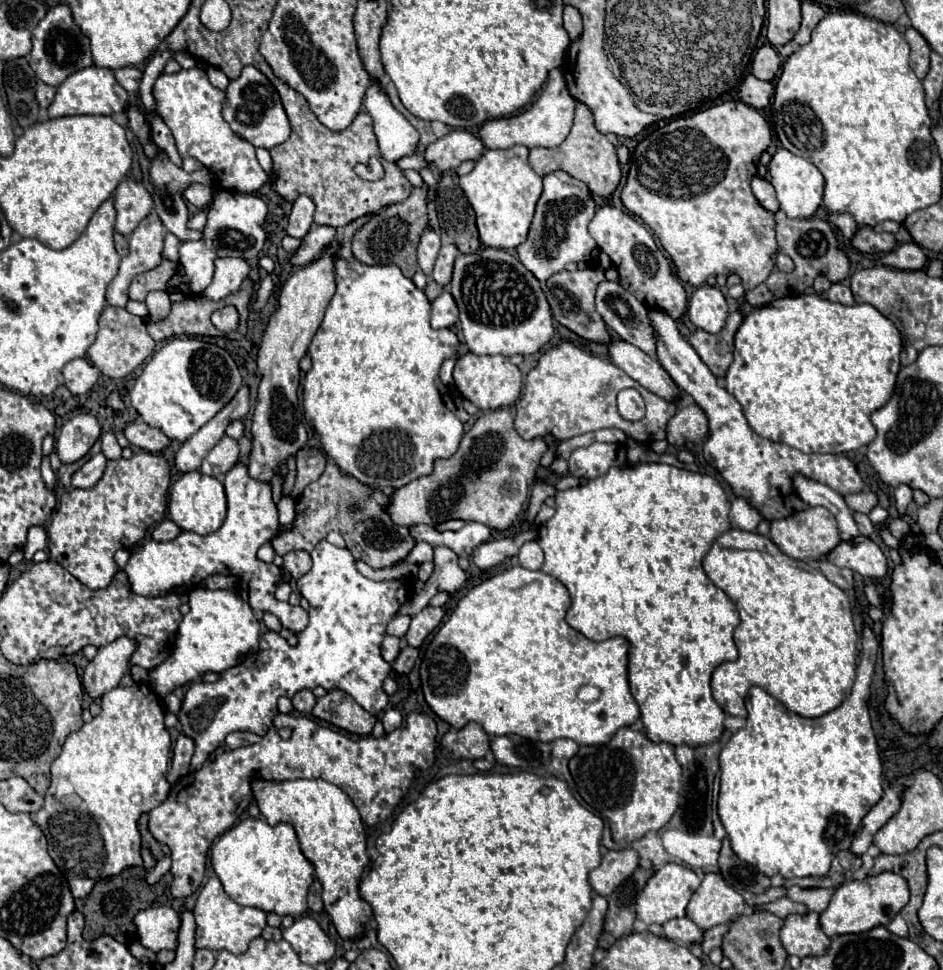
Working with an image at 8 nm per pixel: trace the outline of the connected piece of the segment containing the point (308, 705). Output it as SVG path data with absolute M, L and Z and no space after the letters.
M301 690L301 692L297 692L297 694L293 696L293 706L295 706L295 710L299 710L301 714L311 714L315 702L317 702L317 698L313 696L311 690Z

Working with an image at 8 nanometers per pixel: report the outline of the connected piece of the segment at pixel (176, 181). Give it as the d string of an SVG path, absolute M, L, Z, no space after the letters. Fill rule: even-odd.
M159 154L157 160L151 162L149 178L155 188L155 212L169 232L173 232L179 240L201 240L201 232L187 230L187 204L181 196L183 188L193 182L191 174L185 174L179 166L175 166L167 154Z

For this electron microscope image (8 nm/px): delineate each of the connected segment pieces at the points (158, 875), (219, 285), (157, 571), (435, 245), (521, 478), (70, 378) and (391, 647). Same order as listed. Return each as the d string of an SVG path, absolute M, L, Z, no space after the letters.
M169 856L161 858L161 860L157 862L157 866L155 866L153 870L149 870L149 884L159 882L159 880L169 872L169 868L171 868L171 858L169 858Z
M233 256L217 258L213 282L201 294L209 296L211 300L221 300L221 298L229 296L231 292L235 292L239 288L239 284L247 278L247 274L249 274L249 266L243 258L233 258Z
M235 464L227 472L223 484L227 494L227 518L217 532L205 536L181 532L175 540L149 540L131 552L125 572L129 574L133 592L139 596L167 596L175 590L197 586L201 580L213 574L231 574L239 578L243 596L255 612L271 612L285 628L299 634L307 626L307 612L301 606L291 606L289 602L275 598L275 590L283 576L281 568L275 564L265 564L257 558L257 550L279 532L279 510L273 502L271 484L251 478L245 464Z
M427 228L427 230L421 234L419 248L417 248L419 268L421 268L425 274L431 274L431 270L433 270L433 264L435 264L435 258L437 258L437 252L439 252L439 248L441 248L439 234L437 234L437 232L433 232L431 228Z
M515 406L481 414L473 428L463 436L455 456L437 460L431 476L421 476L395 490L389 504L395 524L435 526L451 518L461 518L465 522L483 522L493 530L509 528L523 510L527 490L535 482L535 468L547 452L543 438L523 440L515 430L513 420Z
M75 358L65 364L63 376L65 376L65 386L73 394L85 394L97 382L99 370L89 358Z
M385 636L383 644L381 644L381 654L383 654L385 662L393 664L393 660L395 660L397 654L399 654L399 650L401 650L401 640L395 638L395 636Z

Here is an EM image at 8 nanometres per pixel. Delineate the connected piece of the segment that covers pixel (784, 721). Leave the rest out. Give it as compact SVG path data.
M865 628L863 658L857 666L857 678L851 696L841 706L819 718L803 718L787 710L777 698L769 696L759 686L751 686L749 690L745 700L747 724L731 736L719 756L719 818L729 834L733 852L769 878L777 874L783 878L825 876L831 868L831 860L837 856L837 852L851 846L861 820L883 796L881 758L867 706L875 658L877 640L873 632Z

